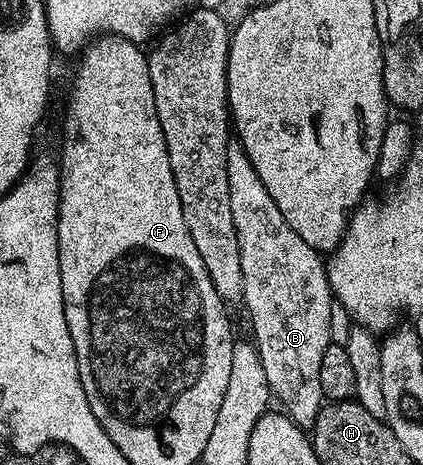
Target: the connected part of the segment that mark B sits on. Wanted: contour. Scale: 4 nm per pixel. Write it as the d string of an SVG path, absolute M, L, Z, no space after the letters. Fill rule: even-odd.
M231 138L228 142L228 158L226 159L228 166L228 202L232 205L232 222L238 231L238 245L240 246L240 270L244 278L244 286L242 287L241 303L246 304L246 312L250 315L250 324L254 327L253 343L260 354L260 362L264 366L264 378L268 378L268 386L270 387L273 399L278 400L287 416L294 420L304 430L313 429L318 411L321 410L324 397L320 390L320 361L324 358L324 350L332 342L330 336L330 319L333 318L334 312L330 309L332 305L332 293L330 291L330 283L326 277L326 265L323 257L312 246L308 246L308 242L304 242L304 238L300 238L300 234L296 234L296 230L292 230L292 226L288 226L288 222L280 210L276 206L276 202L272 202L272 196L268 194L268 190L264 190L264 182L260 182L260 176L256 174L256 170L252 166L252 162L248 158L248 154L242 149L242 145L237 139Z

